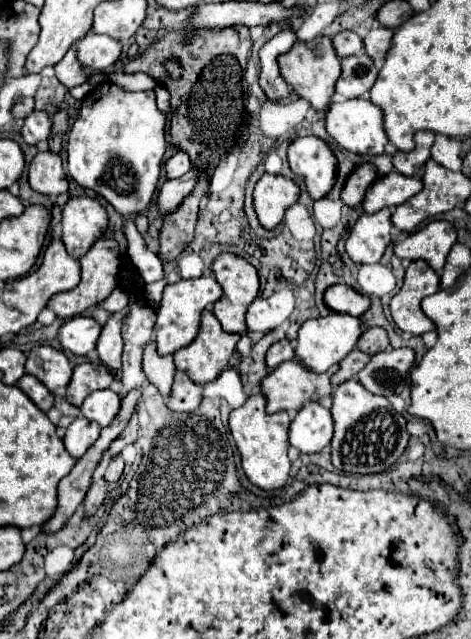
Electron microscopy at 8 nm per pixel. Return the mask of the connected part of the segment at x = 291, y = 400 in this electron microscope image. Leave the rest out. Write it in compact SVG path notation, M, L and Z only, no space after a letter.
M284 361L260 381L260 393L266 397L266 411L270 415L276 411L298 411L302 403L330 395L330 375L336 371L338 365L318 375L296 361Z

